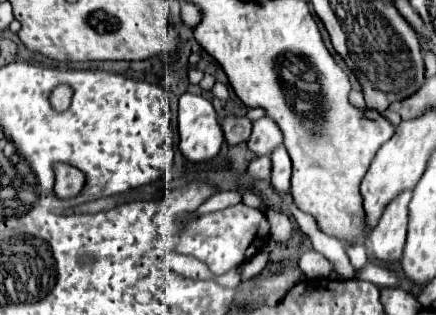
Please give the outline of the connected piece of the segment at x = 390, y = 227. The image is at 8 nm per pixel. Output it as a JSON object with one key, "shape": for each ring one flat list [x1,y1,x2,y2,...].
{"shape":[[411,190,401,192,383,212,379,224,365,238,365,248,371,258,393,264,401,258,405,236,407,236,407,204,411,200]]}

